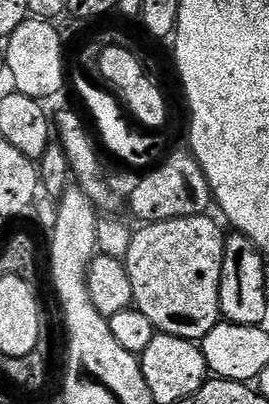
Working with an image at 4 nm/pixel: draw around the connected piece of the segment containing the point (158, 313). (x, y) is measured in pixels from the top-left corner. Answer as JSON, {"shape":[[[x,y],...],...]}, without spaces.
{"shape":[[[198,214],[177,220],[149,222],[135,230],[133,244],[125,259],[129,280],[133,280],[134,309],[139,310],[155,325],[161,334],[172,334],[192,340],[201,340],[221,320],[219,297],[223,275],[223,248],[225,230],[211,216]]]}

